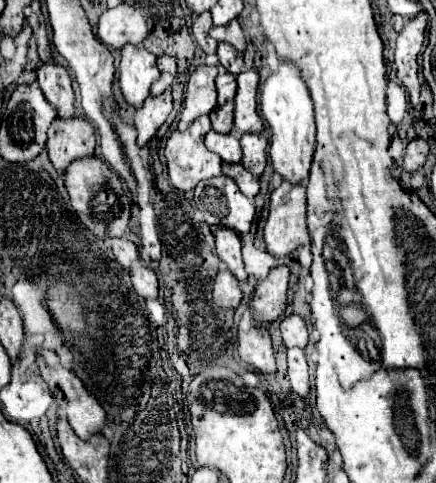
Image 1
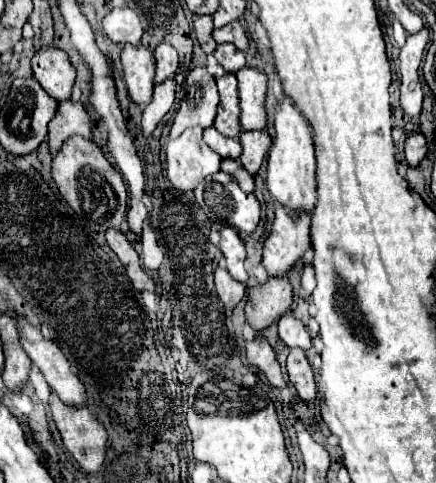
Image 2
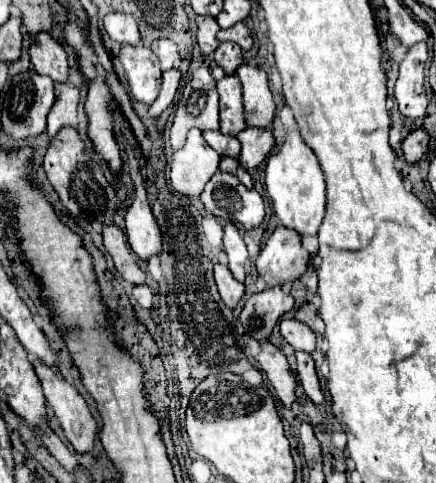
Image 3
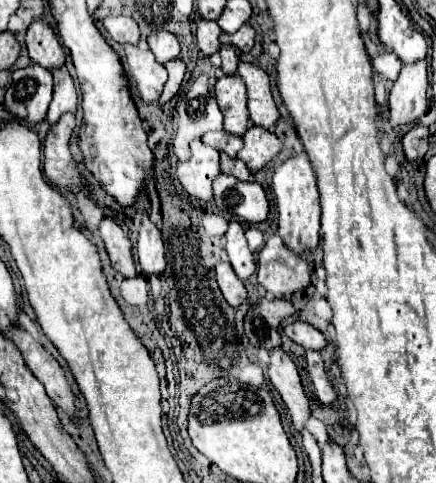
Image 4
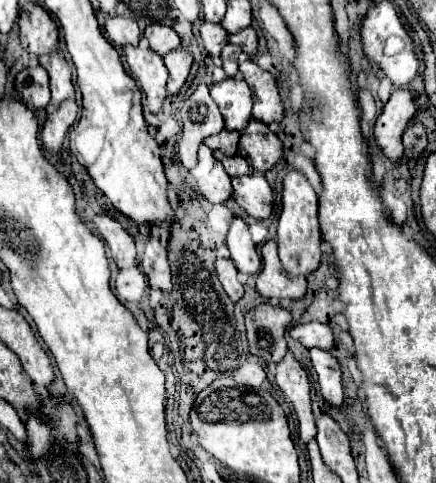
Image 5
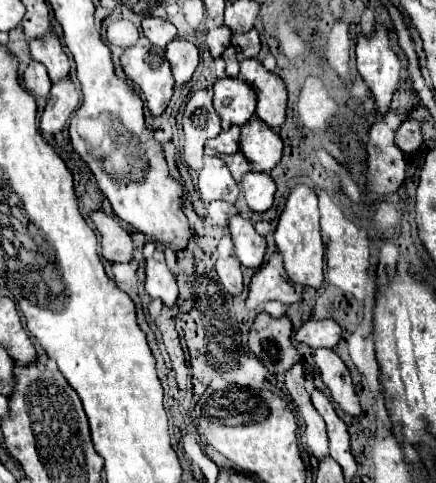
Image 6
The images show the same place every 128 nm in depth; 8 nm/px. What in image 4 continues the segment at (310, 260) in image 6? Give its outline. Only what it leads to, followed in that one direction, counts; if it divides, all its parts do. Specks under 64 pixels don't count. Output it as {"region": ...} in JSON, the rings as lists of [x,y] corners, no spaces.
{"region":[[[296,154],[274,168],[272,192],[276,194],[278,202],[278,234],[282,236],[284,244],[298,256],[302,256],[306,250],[314,250],[320,240],[320,194],[314,170],[306,154]]]}

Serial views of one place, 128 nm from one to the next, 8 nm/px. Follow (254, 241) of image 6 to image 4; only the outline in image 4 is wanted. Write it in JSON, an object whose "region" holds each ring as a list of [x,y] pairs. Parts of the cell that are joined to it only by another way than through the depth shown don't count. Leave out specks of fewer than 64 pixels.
{"region":[[[230,220],[230,226],[226,230],[226,252],[240,280],[248,280],[256,272],[256,260],[248,248],[244,228],[238,220]]]}

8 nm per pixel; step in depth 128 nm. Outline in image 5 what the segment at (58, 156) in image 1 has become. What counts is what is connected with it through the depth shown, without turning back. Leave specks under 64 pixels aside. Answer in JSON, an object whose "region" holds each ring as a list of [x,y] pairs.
{"region":[[[48,52],[38,56],[42,68],[46,68],[50,76],[50,90],[52,90],[52,108],[56,108],[68,96],[74,96],[72,86],[72,70],[60,52]]]}

